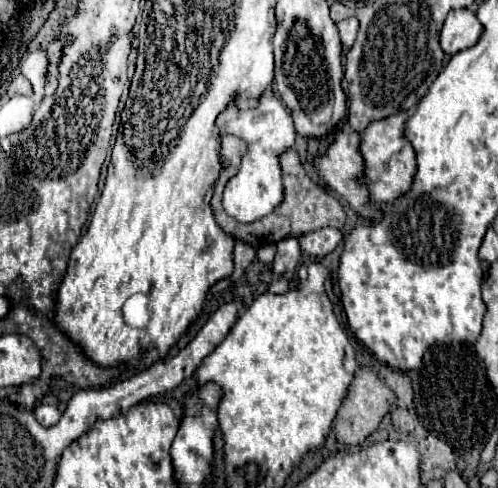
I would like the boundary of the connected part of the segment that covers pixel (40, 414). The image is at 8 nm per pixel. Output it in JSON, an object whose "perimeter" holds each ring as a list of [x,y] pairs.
{"perimeter":[[[39,404],[35,408],[35,418],[41,426],[55,426],[61,418],[61,412],[55,408],[55,406],[49,406],[49,404]]]}

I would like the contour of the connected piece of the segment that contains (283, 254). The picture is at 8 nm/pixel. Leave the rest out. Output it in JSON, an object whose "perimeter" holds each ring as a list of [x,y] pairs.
{"perimeter":[[[285,238],[277,244],[277,254],[271,264],[273,274],[285,274],[285,272],[295,272],[299,266],[301,258],[301,246],[297,238]]]}

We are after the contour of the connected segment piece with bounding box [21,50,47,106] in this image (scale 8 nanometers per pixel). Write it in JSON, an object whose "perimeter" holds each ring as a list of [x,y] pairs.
{"perimeter":[[[35,50],[35,52],[29,52],[23,60],[21,60],[21,72],[29,78],[31,86],[33,86],[33,94],[29,98],[35,98],[37,100],[37,106],[39,102],[43,100],[45,92],[43,92],[43,86],[45,86],[45,80],[43,80],[43,74],[45,74],[45,68],[47,68],[47,60],[45,60],[45,54],[43,50]]]}

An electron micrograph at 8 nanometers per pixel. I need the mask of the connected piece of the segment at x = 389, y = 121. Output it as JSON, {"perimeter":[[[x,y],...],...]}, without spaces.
{"perimeter":[[[397,112],[389,118],[371,122],[361,134],[361,156],[363,156],[363,184],[369,190],[373,204],[393,202],[401,194],[405,194],[415,176],[415,152],[411,144],[403,138],[403,124],[407,120],[407,112]]]}

